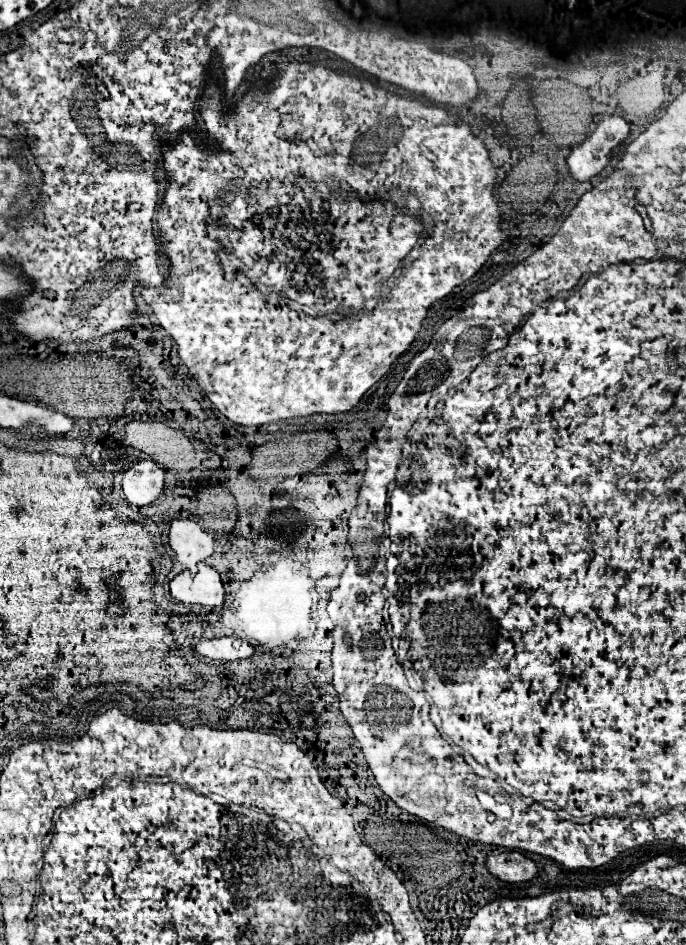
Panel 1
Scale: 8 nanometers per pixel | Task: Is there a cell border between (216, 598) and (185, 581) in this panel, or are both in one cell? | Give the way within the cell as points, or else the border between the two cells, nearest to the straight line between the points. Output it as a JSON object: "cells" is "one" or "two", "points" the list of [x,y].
{"cells":"one","points":[[189,595]]}

